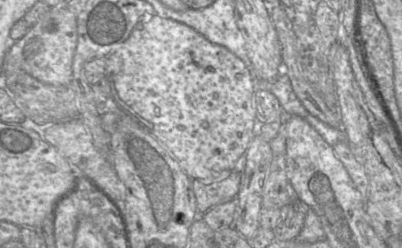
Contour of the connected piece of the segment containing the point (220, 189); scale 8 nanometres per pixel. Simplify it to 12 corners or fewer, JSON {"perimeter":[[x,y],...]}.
{"perimeter":[[241,173],[192,180],[198,215],[235,199]]}

